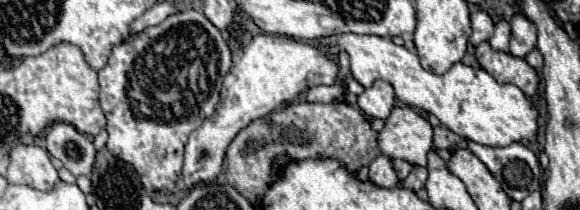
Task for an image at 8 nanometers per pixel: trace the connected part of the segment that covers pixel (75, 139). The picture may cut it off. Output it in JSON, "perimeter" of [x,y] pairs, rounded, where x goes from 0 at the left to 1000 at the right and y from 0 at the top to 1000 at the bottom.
{"perimeter":[[[91,586],[78,652],[78,700],[88,748],[102,757],[112,805],[119,805],[129,843],[157,833],[164,776],[164,700],[153,652],[140,643],[119,586]]]}

